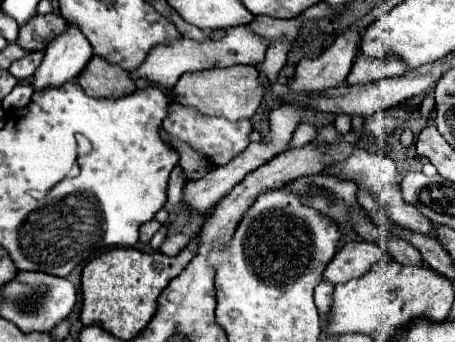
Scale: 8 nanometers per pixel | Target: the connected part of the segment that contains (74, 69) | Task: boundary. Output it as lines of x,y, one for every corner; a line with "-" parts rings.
76,24
66,28
66,36
58,36
54,44
46,48
44,60
32,78
34,90
46,86
62,86
68,80
74,80
92,58
92,46

